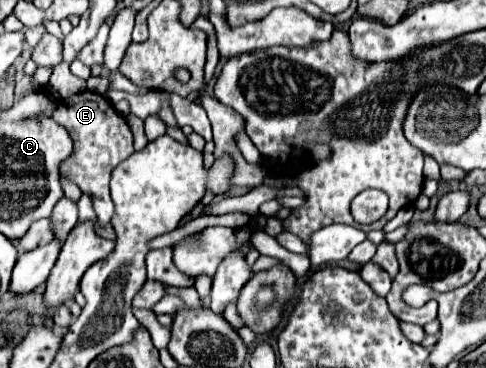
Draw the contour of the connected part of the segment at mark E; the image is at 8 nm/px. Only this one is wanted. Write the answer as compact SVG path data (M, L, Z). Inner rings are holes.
M83 91L63 99L57 109L51 113L51 119L69 131L73 139L73 153L61 163L59 173L65 175L67 181L75 183L83 193L87 193L93 201L93 209L101 223L109 223L113 215L113 201L109 195L109 179L111 171L125 161L133 149L133 135L125 123L125 119L115 111L111 101L99 93Z

